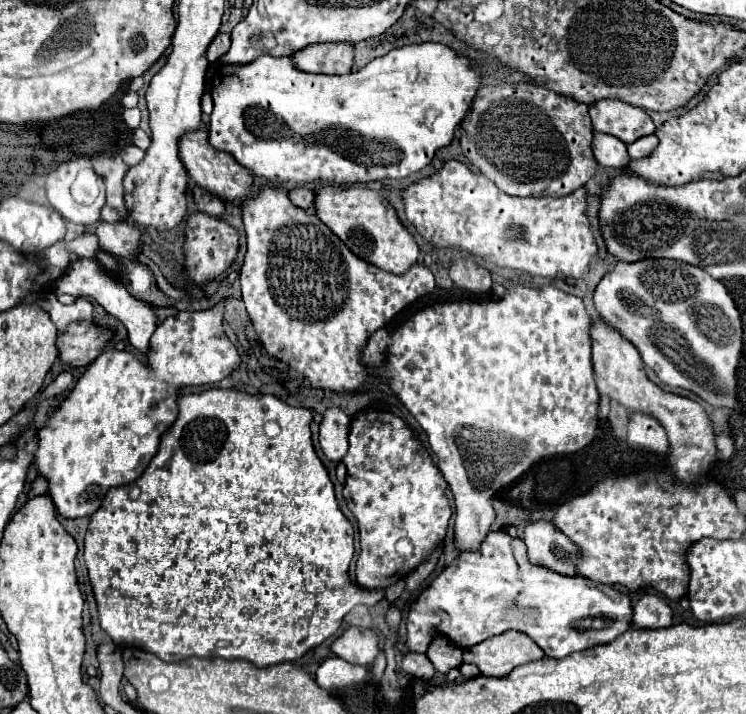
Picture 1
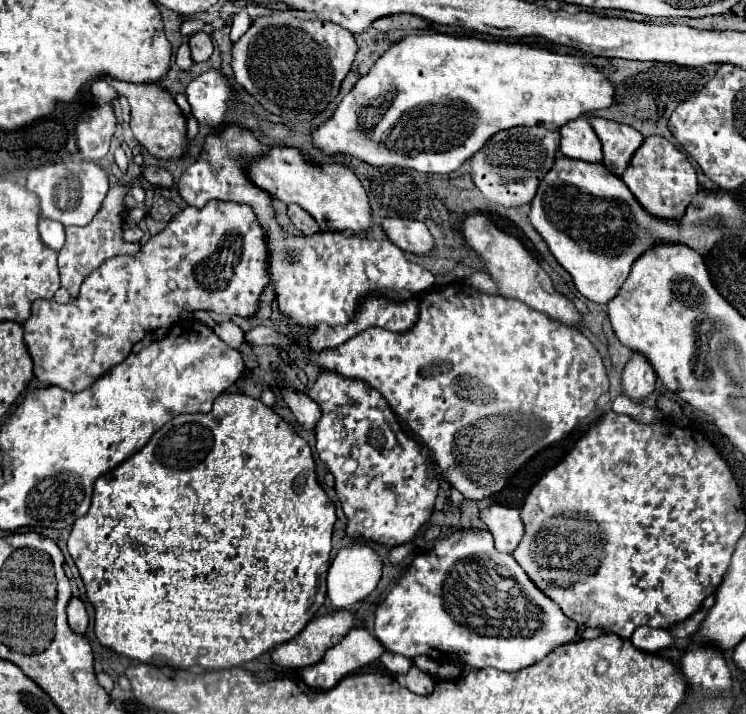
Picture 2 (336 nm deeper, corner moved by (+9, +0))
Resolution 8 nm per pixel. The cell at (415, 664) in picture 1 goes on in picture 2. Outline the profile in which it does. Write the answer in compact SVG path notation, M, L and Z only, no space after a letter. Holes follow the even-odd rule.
M413 667L409 673L407 673L407 689L417 693L417 695L429 695L435 687L435 679L429 675L429 673L423 673L421 669Z

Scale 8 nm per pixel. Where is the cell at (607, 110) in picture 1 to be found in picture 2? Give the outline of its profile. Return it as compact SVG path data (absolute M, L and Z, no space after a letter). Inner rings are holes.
M589 117L589 123L603 143L603 165L613 171L613 175L621 177L629 167L633 153L641 147L643 135L633 127L601 117Z

